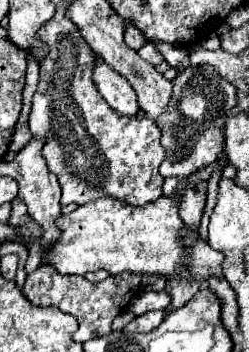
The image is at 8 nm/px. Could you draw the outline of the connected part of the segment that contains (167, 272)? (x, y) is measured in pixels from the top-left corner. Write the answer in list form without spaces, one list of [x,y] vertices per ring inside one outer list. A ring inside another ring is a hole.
[[[214,161],[206,165],[206,169],[200,169],[198,173],[190,175],[188,179],[182,179],[172,195],[162,195],[158,201],[146,205],[146,207],[132,207],[122,201],[104,197],[96,199],[92,203],[80,205],[70,215],[62,215],[58,219],[58,227],[62,229],[62,237],[54,241],[52,245],[44,245],[42,249],[48,249],[44,253],[42,263],[56,267],[58,273],[78,273],[84,275],[88,271],[108,271],[110,275],[118,275],[122,271],[128,271],[132,275],[156,275],[170,281],[172,277],[182,277],[186,281],[198,281],[208,283],[210,277],[222,277],[222,261],[224,255],[208,245],[200,237],[200,233],[194,231],[194,245],[186,245],[186,237],[190,237],[190,229],[182,225],[182,219],[178,217],[178,205],[182,201],[182,189],[186,185],[198,185],[198,181],[210,181],[214,173],[222,171],[228,163]]]

